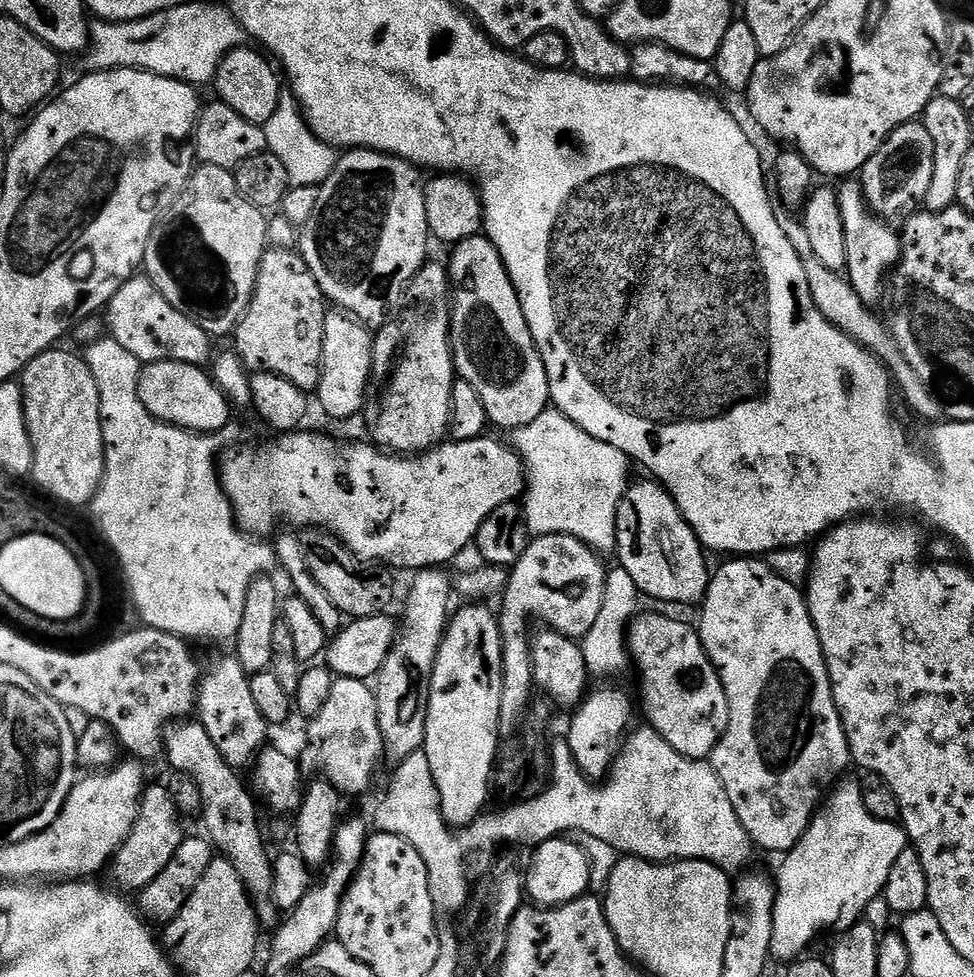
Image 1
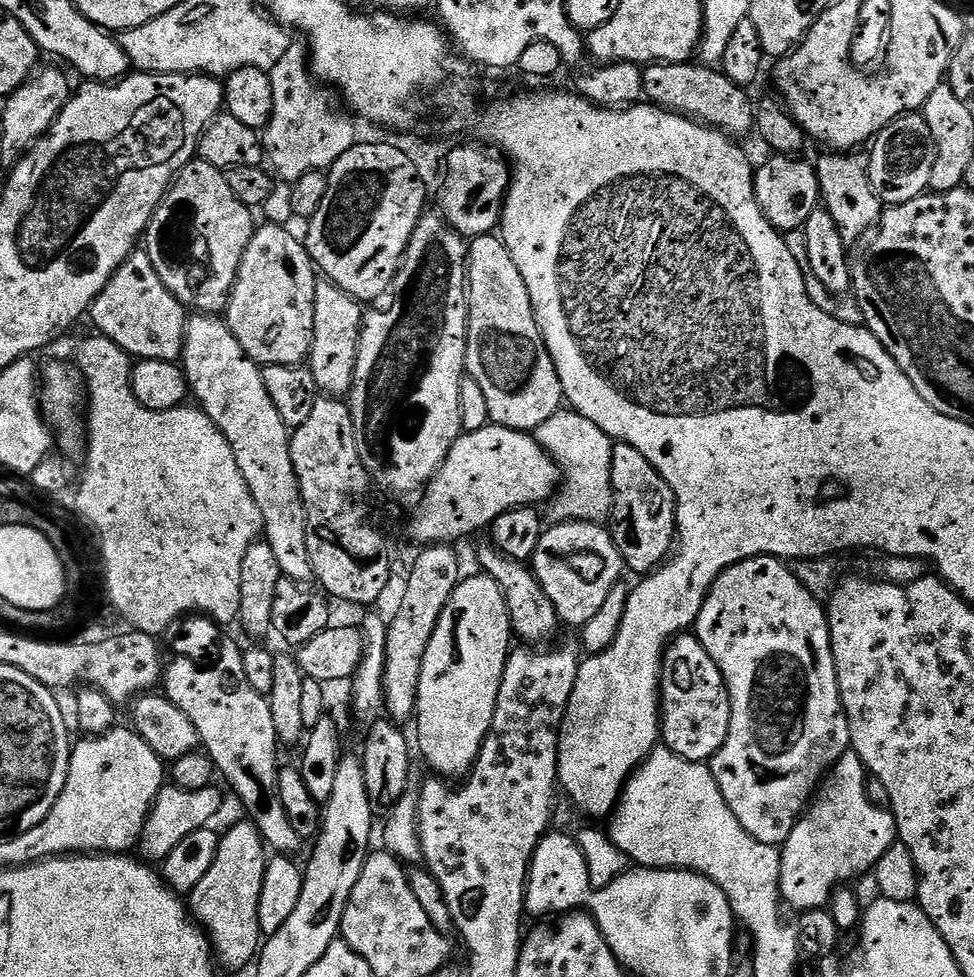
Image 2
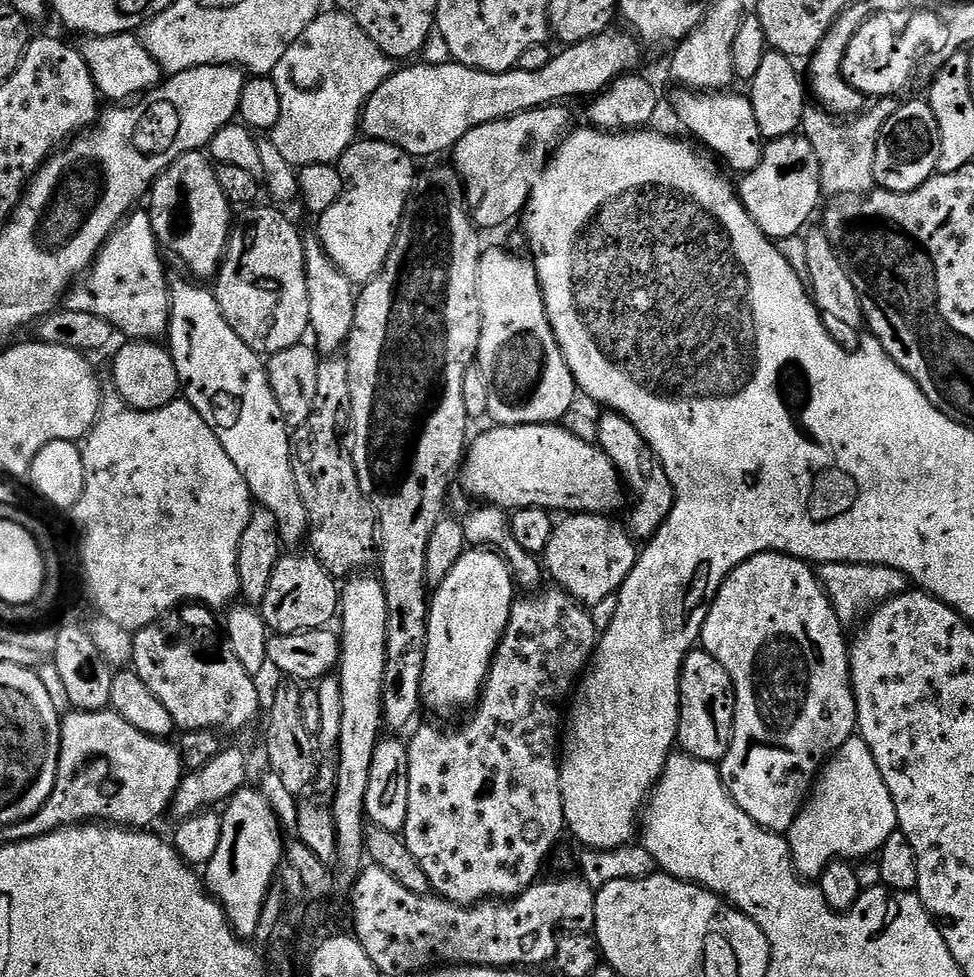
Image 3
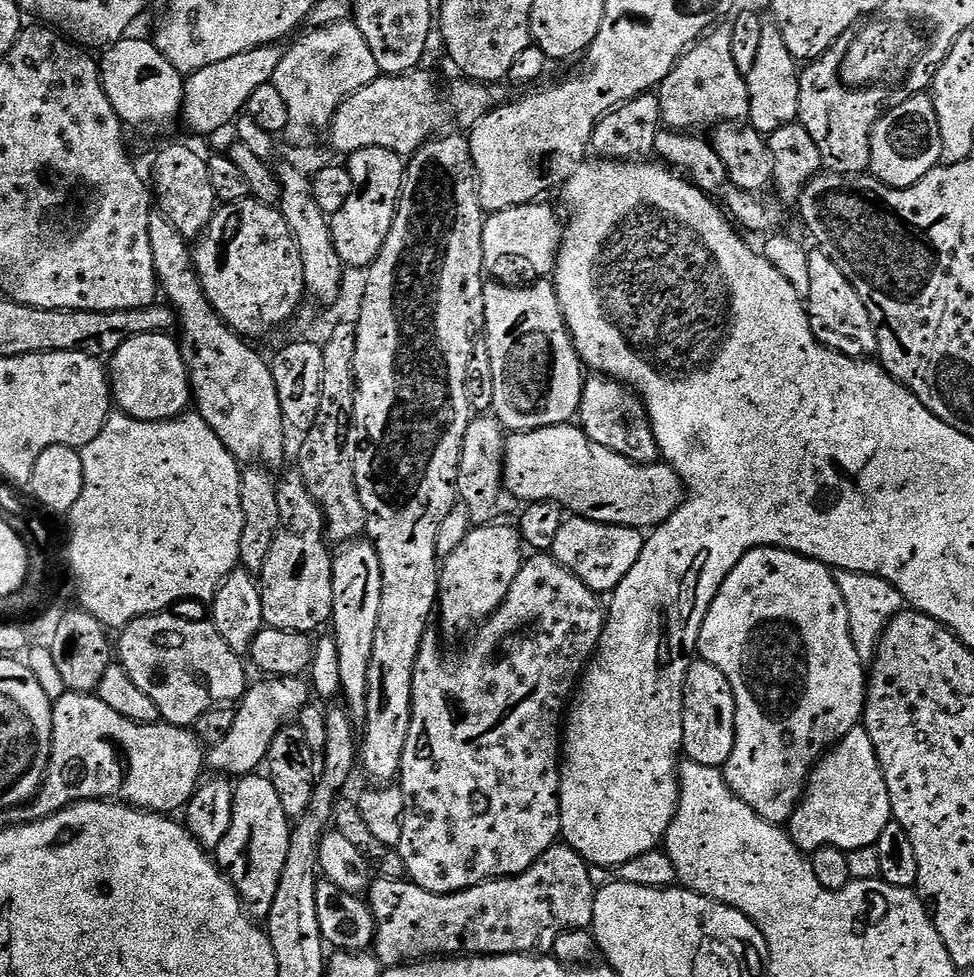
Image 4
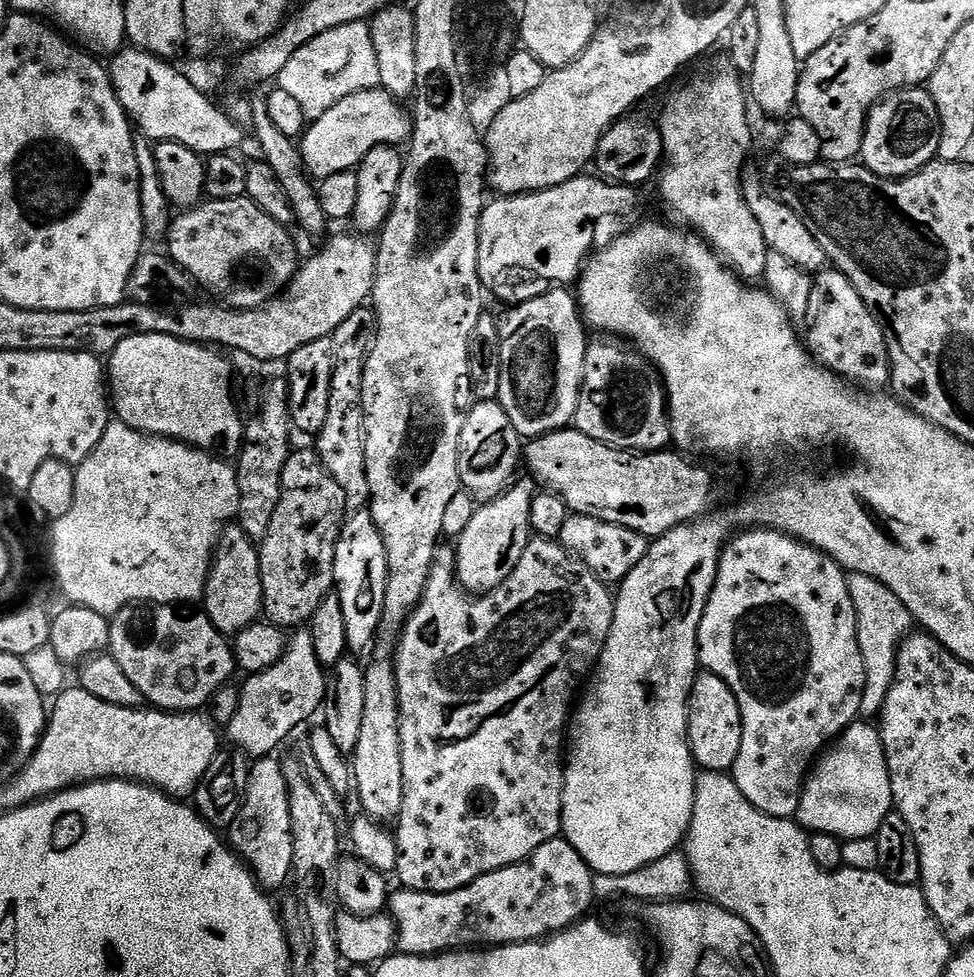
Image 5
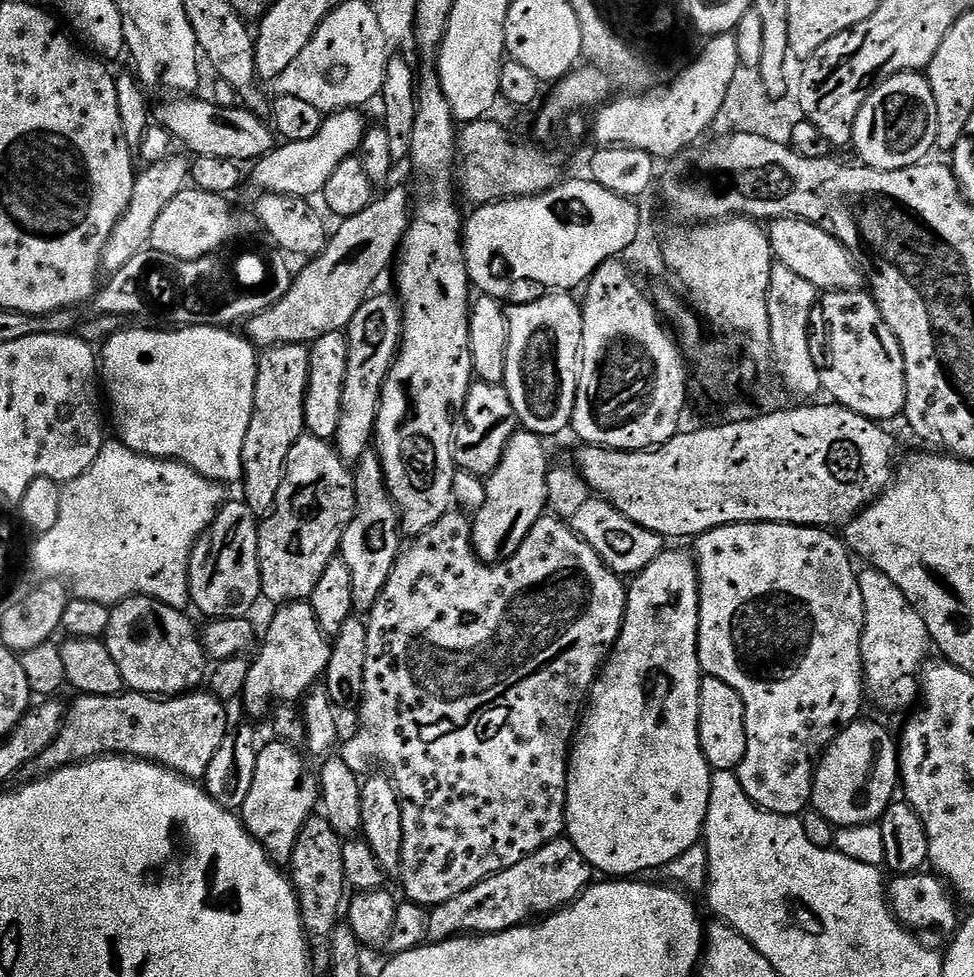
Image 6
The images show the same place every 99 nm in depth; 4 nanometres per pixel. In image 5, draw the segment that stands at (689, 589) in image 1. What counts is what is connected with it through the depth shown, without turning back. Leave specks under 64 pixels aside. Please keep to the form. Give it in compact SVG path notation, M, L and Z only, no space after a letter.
M624 342L589 343L584 359L584 381L576 407L574 427L612 448L659 452L669 447L668 398L656 367Z

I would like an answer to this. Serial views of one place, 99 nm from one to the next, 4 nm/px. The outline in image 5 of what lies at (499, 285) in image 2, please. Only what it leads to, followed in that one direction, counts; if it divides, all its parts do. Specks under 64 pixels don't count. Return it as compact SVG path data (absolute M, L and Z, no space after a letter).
M556 286L545 296L536 296L525 299L524 303L518 304L507 309L508 313L503 317L499 317L500 325L500 365L502 366L502 382L500 383L500 395L498 397L501 406L506 410L506 414L510 414L510 422L514 422L514 426L520 432L521 437L535 438L544 436L547 432L558 432L562 428L569 427L575 421L576 407L578 406L578 398L580 397L580 387L584 381L584 359L586 358L586 350L590 343L589 333L586 331L586 325L582 319L582 313L578 307L578 300L575 295L572 296L567 292L569 290L564 286Z

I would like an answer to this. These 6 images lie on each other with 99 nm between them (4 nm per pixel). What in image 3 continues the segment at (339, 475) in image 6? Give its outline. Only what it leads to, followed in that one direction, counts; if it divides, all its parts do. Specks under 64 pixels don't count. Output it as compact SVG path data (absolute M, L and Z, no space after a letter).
M305 554L281 555L278 566L274 566L274 578L270 578L270 590L266 590L266 598L258 605L258 611L264 616L264 622L268 626L269 633L289 636L295 632L309 632L315 628L328 628L337 619L341 611L341 589L337 581L328 571L316 561L315 556Z

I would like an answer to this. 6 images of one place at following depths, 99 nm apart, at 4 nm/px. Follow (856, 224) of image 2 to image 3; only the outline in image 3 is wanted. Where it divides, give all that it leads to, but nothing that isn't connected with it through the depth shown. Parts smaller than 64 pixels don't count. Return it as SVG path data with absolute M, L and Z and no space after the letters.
M819 106L804 110L802 135L814 146L820 167L820 190L825 197L841 194L867 194L877 187L874 178L874 154L882 126L886 126L889 113L865 110L851 118L837 118Z

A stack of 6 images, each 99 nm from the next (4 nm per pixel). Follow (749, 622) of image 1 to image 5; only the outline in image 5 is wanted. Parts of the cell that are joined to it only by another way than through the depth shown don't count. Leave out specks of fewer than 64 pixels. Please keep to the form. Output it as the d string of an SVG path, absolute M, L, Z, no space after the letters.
M744 530L733 535L724 546L720 555L718 574L714 582L714 590L708 599L706 610L702 614L700 629L696 635L698 649L698 664L703 671L713 672L738 698L738 706L742 714L742 746L738 750L738 758L734 762L730 773L736 781L738 790L746 794L749 802L768 816L795 817L800 805L800 795L804 793L804 782L810 775L814 761L841 736L852 724L857 723L862 706L862 690L866 686L866 670L862 666L862 654L858 650L856 637L856 615L854 602L850 602L850 590L846 590L846 573L839 564L836 564L825 552L803 544L785 532L771 530Z

